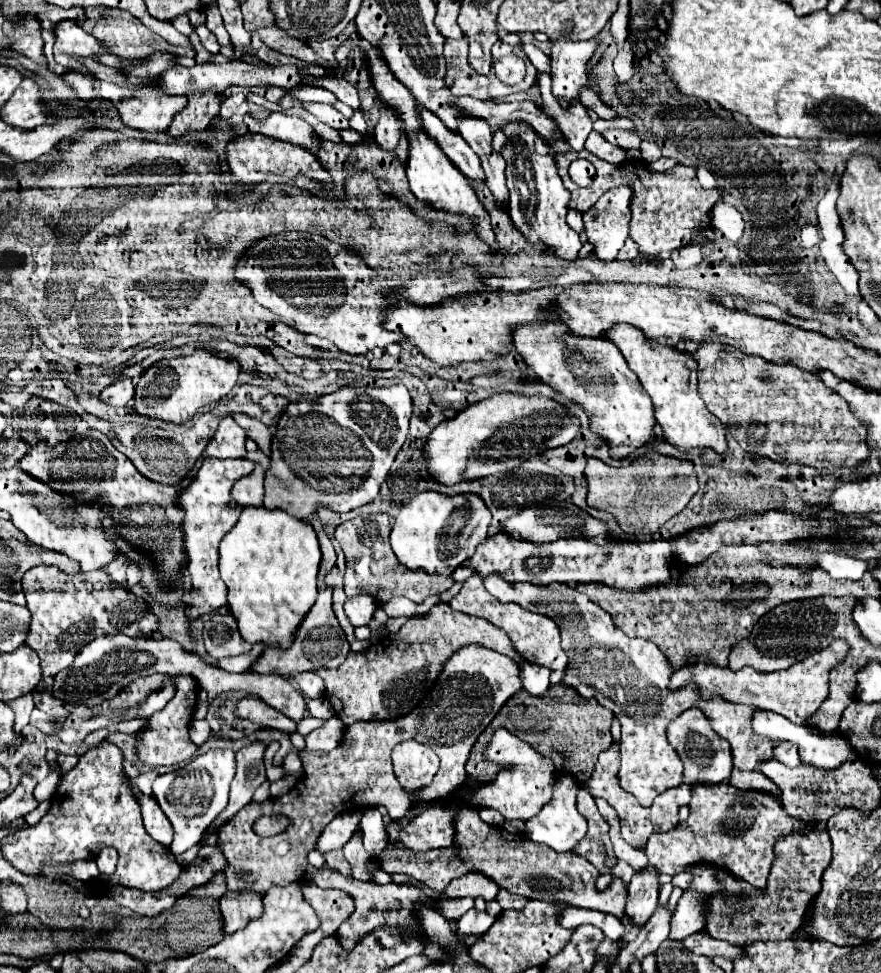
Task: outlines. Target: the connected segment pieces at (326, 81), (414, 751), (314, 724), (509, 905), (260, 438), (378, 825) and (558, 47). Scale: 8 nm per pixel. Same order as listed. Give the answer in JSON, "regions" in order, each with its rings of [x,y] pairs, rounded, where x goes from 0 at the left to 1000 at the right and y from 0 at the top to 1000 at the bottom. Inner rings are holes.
{"regions":[[[[345,79],[345,83],[351,88],[360,88],[375,92],[383,102],[398,110],[401,113],[409,112],[409,103],[405,91],[390,81],[377,79]]],[[[457,762],[446,770],[446,790],[455,809],[469,815],[489,805],[498,790],[498,778],[473,762]]],[[[352,735],[345,737],[339,743],[337,743],[337,749],[335,752],[341,753],[344,756],[351,754],[354,750],[363,747],[368,741],[365,739],[356,738]]],[[[569,916],[566,920],[564,920],[564,926],[569,928],[569,932],[571,934],[594,934],[596,932],[596,928],[598,928],[598,924],[587,924],[582,918],[578,918],[578,916]]],[[[264,424],[262,429],[278,441],[278,445],[283,447],[283,451],[287,451],[305,468],[305,455],[308,455],[310,447],[303,443],[303,439],[294,431],[287,431],[287,429],[278,427],[278,424]]],[[[417,831],[410,840],[410,854],[412,854],[412,871],[426,883],[430,875],[439,871],[439,854],[428,831]]],[[[637,38],[628,44],[625,77],[628,77],[630,100],[639,100],[644,106],[648,106],[648,102],[655,100],[657,89],[666,85],[664,69],[673,59],[675,50],[678,50],[678,44],[673,40],[646,42],[644,38]]]]}

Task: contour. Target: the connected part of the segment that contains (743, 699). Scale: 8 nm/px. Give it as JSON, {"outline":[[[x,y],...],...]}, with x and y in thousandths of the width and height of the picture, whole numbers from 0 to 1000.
{"outline":[[[948,657],[948,661],[943,661],[941,665],[914,675],[911,679],[900,681],[891,690],[880,690],[880,692],[859,692],[852,686],[830,690],[830,688],[812,686],[807,681],[791,681],[789,686],[775,686],[775,688],[766,690],[766,694],[762,698],[762,708],[768,708],[768,706],[773,706],[782,700],[789,700],[796,706],[796,716],[798,718],[816,714],[827,723],[873,727],[875,731],[896,737],[900,743],[911,745],[930,729],[932,720],[939,716],[941,692],[959,675],[961,675],[961,661],[957,661],[957,657]]]}

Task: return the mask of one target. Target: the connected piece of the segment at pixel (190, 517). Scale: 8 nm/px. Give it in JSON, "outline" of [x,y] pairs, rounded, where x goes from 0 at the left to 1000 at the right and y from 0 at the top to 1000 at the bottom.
{"outline":[[[233,470],[224,488],[201,509],[201,521],[210,529],[208,538],[205,538],[205,546],[208,546],[210,570],[215,575],[212,585],[219,595],[217,609],[210,616],[205,616],[215,624],[221,624],[221,626],[212,626],[215,636],[233,632],[233,630],[249,626],[258,620],[258,603],[255,603],[255,599],[249,591],[249,583],[246,583],[246,562],[249,562],[249,556],[264,544],[264,540],[269,538],[271,527],[274,527],[274,519],[269,519],[262,513],[260,505],[271,490],[283,488],[285,484],[287,484],[287,476],[283,476],[283,472]]]}

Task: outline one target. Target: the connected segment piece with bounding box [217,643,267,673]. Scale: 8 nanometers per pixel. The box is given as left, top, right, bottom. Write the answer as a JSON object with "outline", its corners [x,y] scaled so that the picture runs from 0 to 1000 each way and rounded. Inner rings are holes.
{"outline":[[[289,661],[287,667],[280,673],[271,673],[262,675],[262,677],[251,677],[246,681],[246,686],[264,692],[283,690],[285,688],[285,681],[289,681],[289,677],[294,677],[294,673],[299,673],[301,667],[303,665],[299,665],[299,661]]]}

